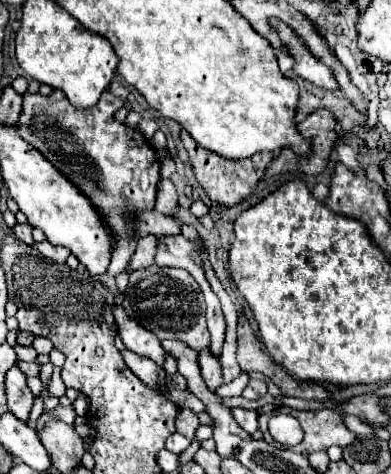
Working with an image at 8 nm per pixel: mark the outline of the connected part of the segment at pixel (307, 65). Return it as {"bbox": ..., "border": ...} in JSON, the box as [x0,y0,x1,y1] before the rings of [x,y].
{"bbox":[271,22,339,92],"border":[[[271,22],[271,24],[275,26],[275,30],[279,30],[279,38],[283,38],[287,52],[293,56],[293,60],[295,60],[293,72],[297,76],[301,76],[303,80],[307,80],[319,88],[325,88],[329,92],[339,90],[339,84],[335,82],[331,68],[325,66],[323,62],[317,62],[317,58],[307,50],[307,46],[303,46],[303,42],[299,42],[299,38],[295,38],[295,32],[289,26],[283,26],[283,22]]]}

